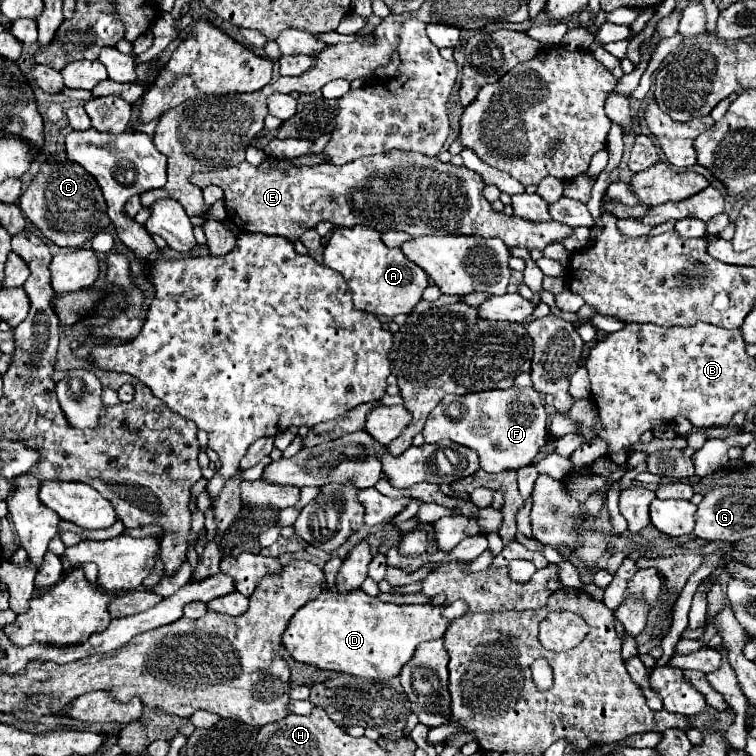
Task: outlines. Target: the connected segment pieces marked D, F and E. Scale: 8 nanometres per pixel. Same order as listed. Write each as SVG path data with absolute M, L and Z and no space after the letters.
M325 589L315 601L309 601L291 617L283 633L283 645L299 663L355 677L393 679L413 659L419 643L441 639L447 627L449 619L443 617L441 605L395 605L383 603L361 589L349 595Z
M531 387L527 389L493 389L485 393L485 399L471 399L463 405L465 415L459 421L459 431L423 431L425 443L437 443L441 439L451 439L459 445L471 447L479 453L481 469L487 473L499 473L505 469L527 467L547 441L547 413L543 399Z
M392 149L388 153L355 159L345 165L319 165L319 167L303 167L293 165L287 157L273 157L269 155L261 165L253 167L251 163L243 161L235 167L225 167L217 171L209 171L207 175L195 173L191 181L199 187L205 185L219 185L225 191L225 207L229 219L241 229L249 233L267 233L267 235L281 235L289 241L297 241L305 229L315 227L319 221L331 221L335 227L355 227L367 225L377 231L405 231L413 237L421 235L481 235L481 237L499 237L509 249L525 247L525 249L539 249L543 251L553 241L563 241L571 235L571 227L547 221L547 223L533 223L515 215L505 215L503 211L497 213L491 203L483 197L483 177L467 167L457 167L453 163L441 163L437 157L427 157L413 151Z

